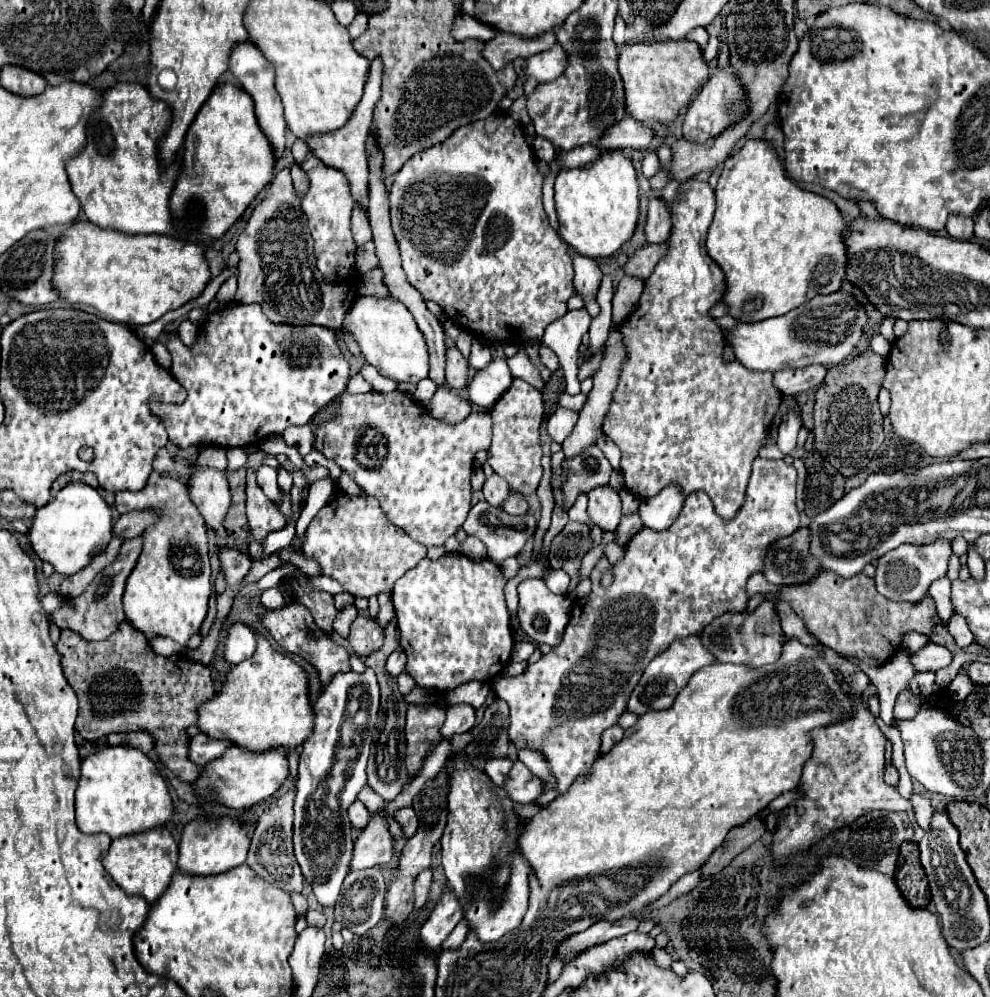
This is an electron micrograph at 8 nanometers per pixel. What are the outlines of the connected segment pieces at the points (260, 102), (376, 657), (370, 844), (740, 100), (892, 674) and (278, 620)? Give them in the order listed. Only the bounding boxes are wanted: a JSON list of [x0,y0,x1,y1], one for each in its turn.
[[229,40,287,158],[365,650,407,800],[351,810,393,870],[683,66,747,144],[846,650,915,724],[249,598,351,686]]

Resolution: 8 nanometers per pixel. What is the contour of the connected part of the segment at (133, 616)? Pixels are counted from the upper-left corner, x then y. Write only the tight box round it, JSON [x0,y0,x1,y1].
[115,472,211,650]

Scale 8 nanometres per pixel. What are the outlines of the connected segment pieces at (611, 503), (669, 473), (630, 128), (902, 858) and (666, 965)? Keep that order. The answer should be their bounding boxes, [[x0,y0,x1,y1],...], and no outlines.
[[589,486,621,530],[603,180,783,518],[599,116,655,150],[895,842,931,908],[652,946,673,969]]

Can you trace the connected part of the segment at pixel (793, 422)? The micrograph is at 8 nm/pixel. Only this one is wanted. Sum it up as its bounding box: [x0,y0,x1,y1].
[777,412,801,454]

